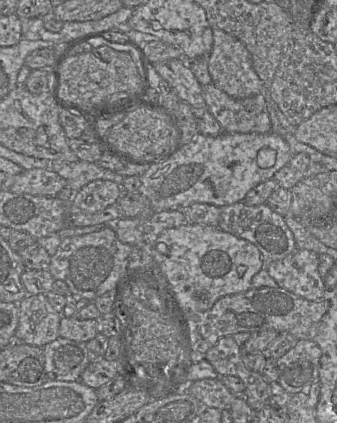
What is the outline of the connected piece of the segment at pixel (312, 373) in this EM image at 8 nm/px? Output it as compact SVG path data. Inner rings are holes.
M298 340L296 345L277 359L278 382L291 395L319 380L321 350L315 340Z

